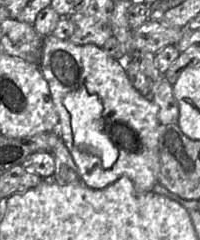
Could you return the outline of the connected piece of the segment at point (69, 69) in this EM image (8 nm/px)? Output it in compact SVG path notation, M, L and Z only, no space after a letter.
M53 35L43 37L42 59L40 70L48 83L51 98L58 114L58 134L68 148L72 159L77 167L81 182L91 189L103 189L121 177L128 177L136 189L140 192L151 192L158 183L157 178L160 170L160 158L158 154L158 119L157 106L147 97L142 96L130 83L126 70L121 63L107 55L104 50L96 45L77 45L69 40L61 40Z

